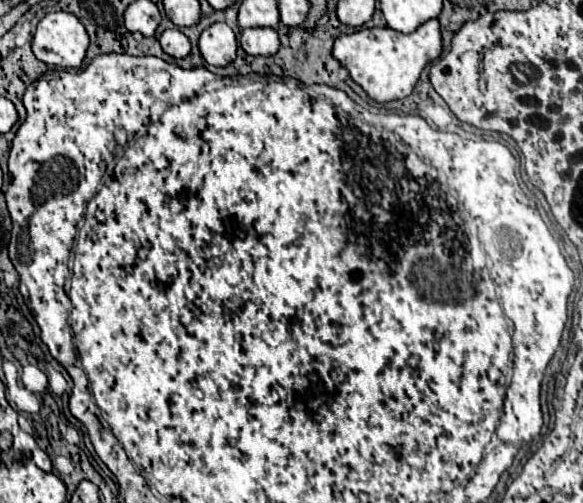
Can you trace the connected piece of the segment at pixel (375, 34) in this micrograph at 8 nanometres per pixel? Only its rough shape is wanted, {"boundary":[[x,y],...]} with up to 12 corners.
{"boundary":[[439,20],[339,36],[333,56],[375,102],[407,98],[443,52]]}

